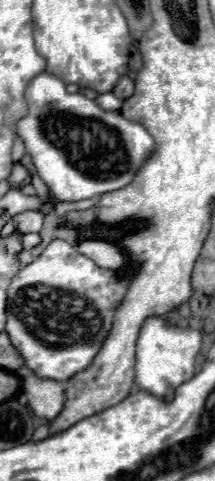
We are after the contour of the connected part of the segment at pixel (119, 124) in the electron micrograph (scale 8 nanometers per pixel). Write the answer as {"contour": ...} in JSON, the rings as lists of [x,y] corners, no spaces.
{"contour":[[[40,73],[36,79],[32,79],[24,97],[28,115],[16,123],[16,133],[24,141],[26,153],[30,155],[38,177],[48,185],[56,203],[94,199],[128,185],[148,155],[154,151],[154,139],[142,125],[124,119],[120,113],[100,109],[98,103],[84,97],[82,93],[68,93],[66,83],[52,73]]]}

